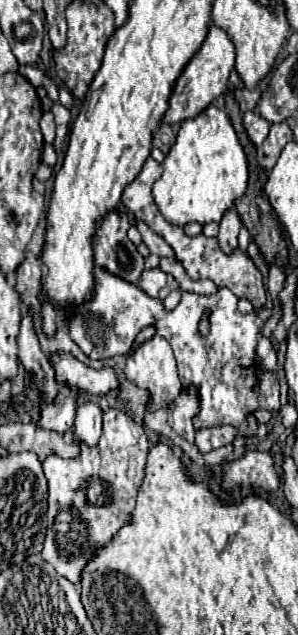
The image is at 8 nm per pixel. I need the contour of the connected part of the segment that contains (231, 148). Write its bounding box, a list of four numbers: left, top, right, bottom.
[152,104,248,228]

